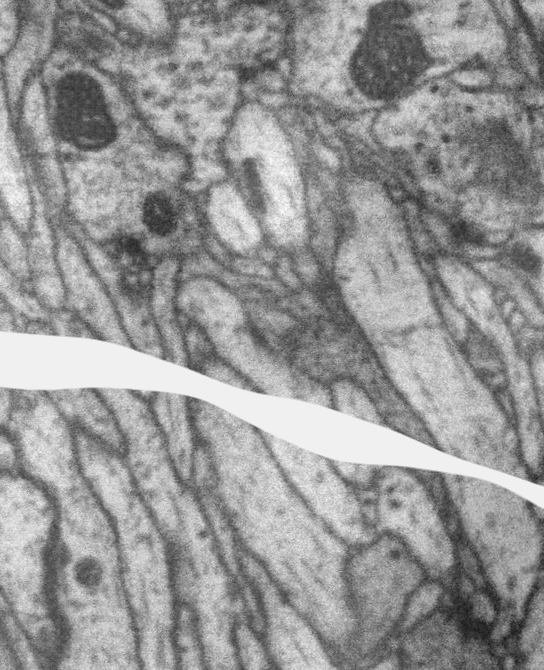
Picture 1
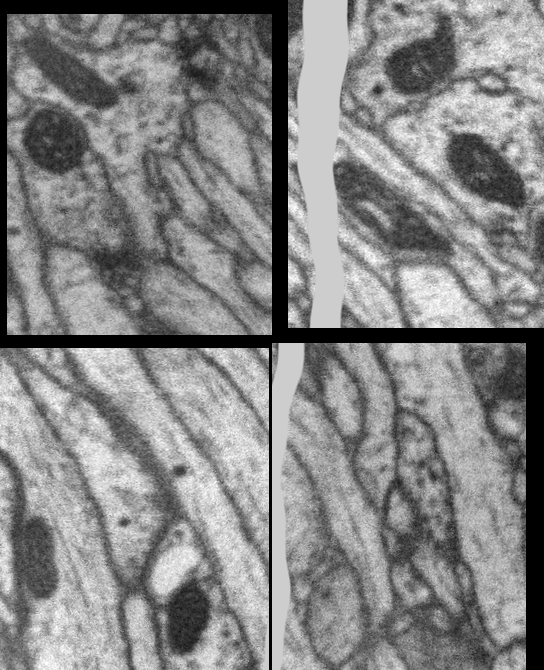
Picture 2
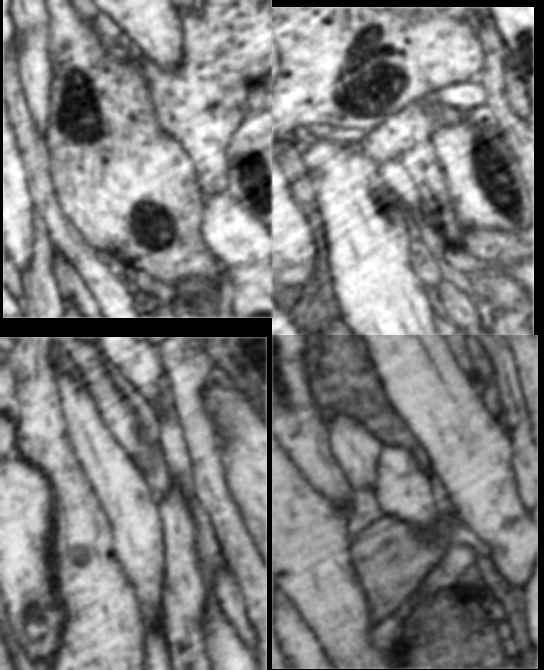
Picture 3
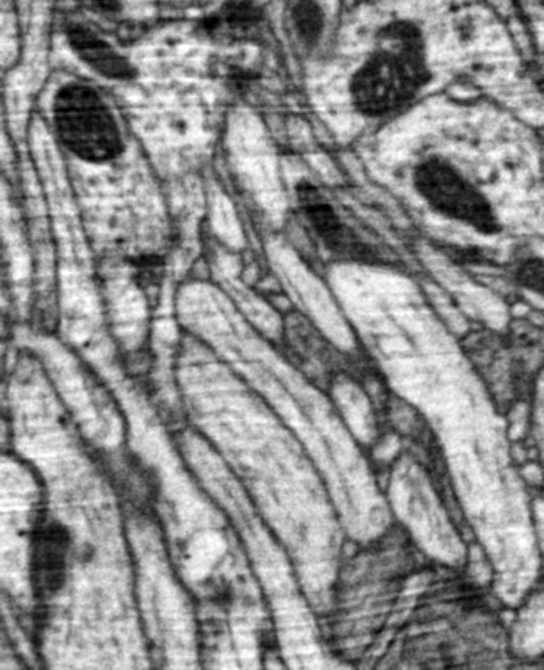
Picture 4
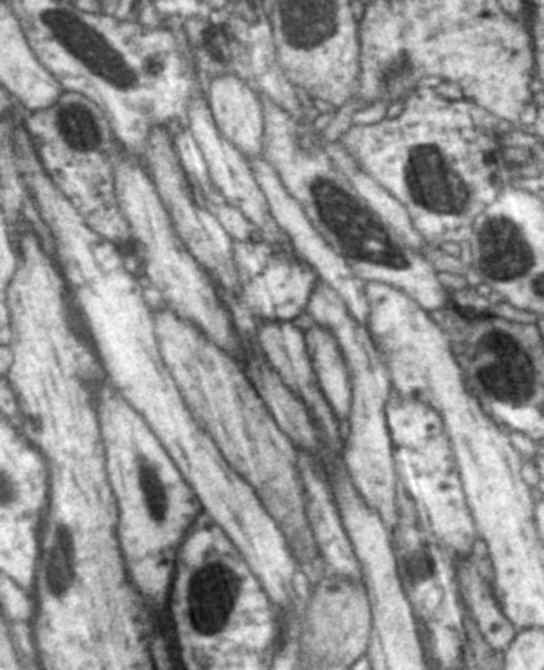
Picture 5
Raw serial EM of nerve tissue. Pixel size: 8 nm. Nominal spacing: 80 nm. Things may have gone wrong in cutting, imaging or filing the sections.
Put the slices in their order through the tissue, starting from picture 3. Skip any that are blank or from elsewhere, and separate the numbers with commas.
3, 1, 4, 2, 5

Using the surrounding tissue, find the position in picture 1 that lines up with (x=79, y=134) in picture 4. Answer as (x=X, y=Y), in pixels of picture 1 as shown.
(x=75, y=121)

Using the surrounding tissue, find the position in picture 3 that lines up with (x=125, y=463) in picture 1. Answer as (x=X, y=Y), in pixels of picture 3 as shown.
(x=120, y=440)

